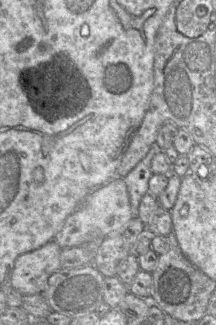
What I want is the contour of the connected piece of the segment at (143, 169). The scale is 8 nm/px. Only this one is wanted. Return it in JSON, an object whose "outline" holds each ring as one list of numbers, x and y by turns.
{"outline":[[153,145,146,156,124,177,134,216,137,216,142,197,149,191,148,181,152,175,151,161,159,151,161,151,161,148]]}

